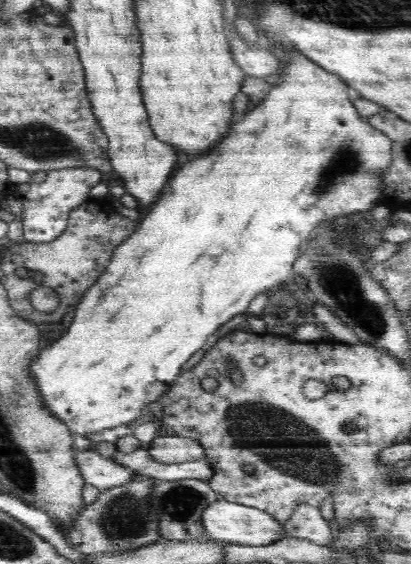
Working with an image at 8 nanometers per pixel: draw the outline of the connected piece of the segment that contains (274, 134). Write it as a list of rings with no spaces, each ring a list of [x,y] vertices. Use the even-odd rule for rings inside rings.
[[[298,53],[298,59],[294,59],[294,61],[284,69],[284,73],[282,73],[282,77],[280,77],[280,83],[272,87],[270,95],[268,95],[254,111],[250,111],[240,123],[234,123],[230,135],[228,135],[222,143],[218,143],[216,149],[212,149],[210,153],[206,153],[206,155],[200,157],[200,159],[190,161],[188,165],[184,165],[184,167],[174,175],[172,181],[167,184],[162,195],[158,198],[158,201],[154,203],[154,207],[151,207],[151,210],[146,217],[139,221],[139,225],[134,233],[114,251],[114,256],[109,264],[110,267],[107,267],[106,273],[101,276],[102,279],[98,278],[94,287],[90,287],[90,289],[82,295],[82,303],[78,303],[77,309],[73,312],[74,321],[72,321],[72,325],[68,327],[68,331],[66,331],[58,341],[54,341],[54,343],[50,343],[48,347],[44,347],[41,353],[37,355],[36,361],[32,363],[33,375],[34,380],[38,383],[37,387],[40,388],[41,399],[44,399],[45,407],[48,407],[50,412],[53,412],[58,419],[61,419],[62,423],[65,423],[69,427],[72,434],[77,433],[78,435],[82,435],[82,437],[94,435],[94,433],[98,433],[98,431],[102,431],[102,429],[114,429],[114,427],[120,427],[120,425],[128,425],[129,423],[136,421],[136,419],[144,417],[144,415],[148,413],[148,410],[146,410],[148,403],[159,402],[162,393],[166,392],[167,388],[174,384],[175,380],[178,380],[178,377],[182,374],[184,363],[186,363],[198,349],[204,347],[204,343],[214,336],[221,325],[224,325],[226,321],[230,321],[230,319],[237,315],[245,314],[250,302],[254,299],[254,295],[266,293],[266,291],[268,291],[270,287],[274,287],[276,283],[280,284],[282,281],[287,281],[286,277],[288,277],[290,271],[292,271],[292,263],[296,263],[298,257],[300,257],[302,243],[310,239],[310,231],[312,231],[312,229],[316,229],[322,221],[328,221],[328,219],[332,219],[332,217],[336,217],[336,215],[339,217],[340,215],[346,215],[346,213],[354,213],[354,211],[372,210],[380,204],[381,195],[384,193],[384,183],[381,183],[381,179],[384,178],[385,171],[388,170],[392,161],[391,145],[392,142],[388,136],[384,135],[381,131],[374,129],[374,127],[370,127],[368,123],[364,123],[364,121],[358,117],[356,109],[352,107],[352,101],[348,99],[348,85],[346,85],[340,77],[336,77],[334,73],[324,71],[322,67],[318,67],[316,63],[312,63],[310,59],[306,59],[304,55]]]

